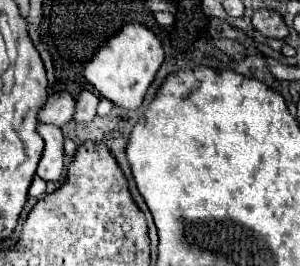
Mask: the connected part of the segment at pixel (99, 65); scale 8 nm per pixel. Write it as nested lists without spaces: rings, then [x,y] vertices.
[[[130,23],[128,27],[122,27],[112,39],[108,39],[108,43],[100,47],[100,51],[96,51],[92,61],[86,63],[82,75],[86,77],[88,83],[96,87],[96,91],[102,97],[110,99],[114,105],[124,109],[138,109],[162,61],[164,61],[164,49],[158,37],[144,25]]]

